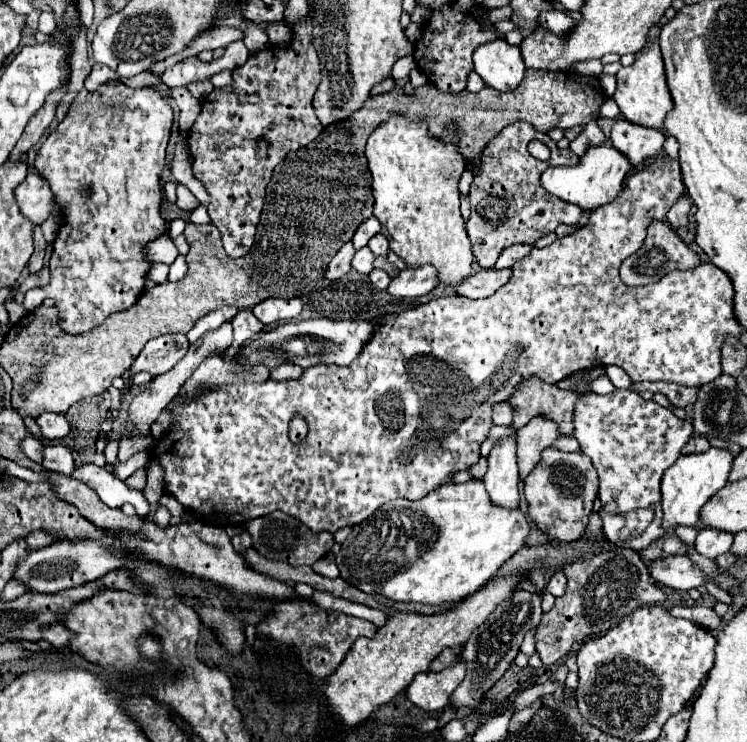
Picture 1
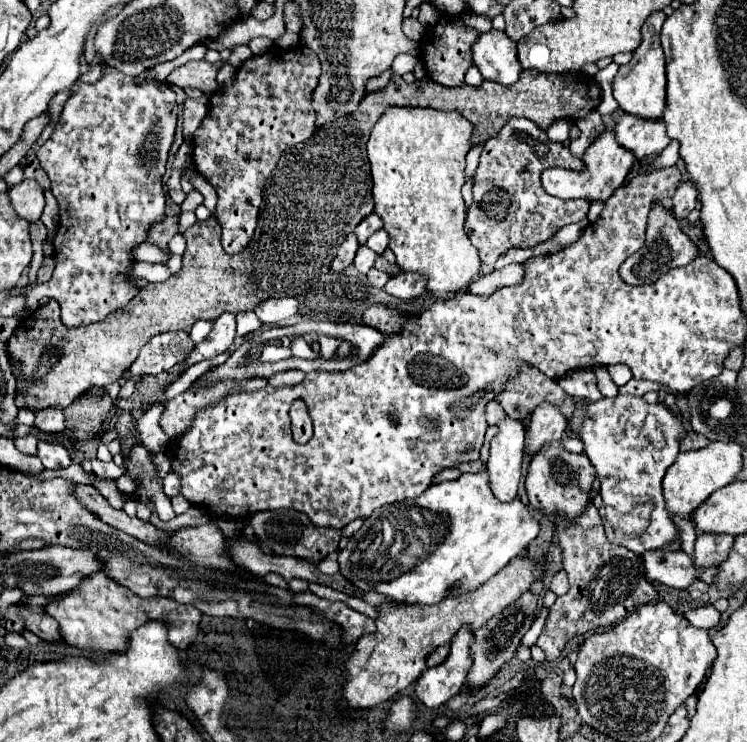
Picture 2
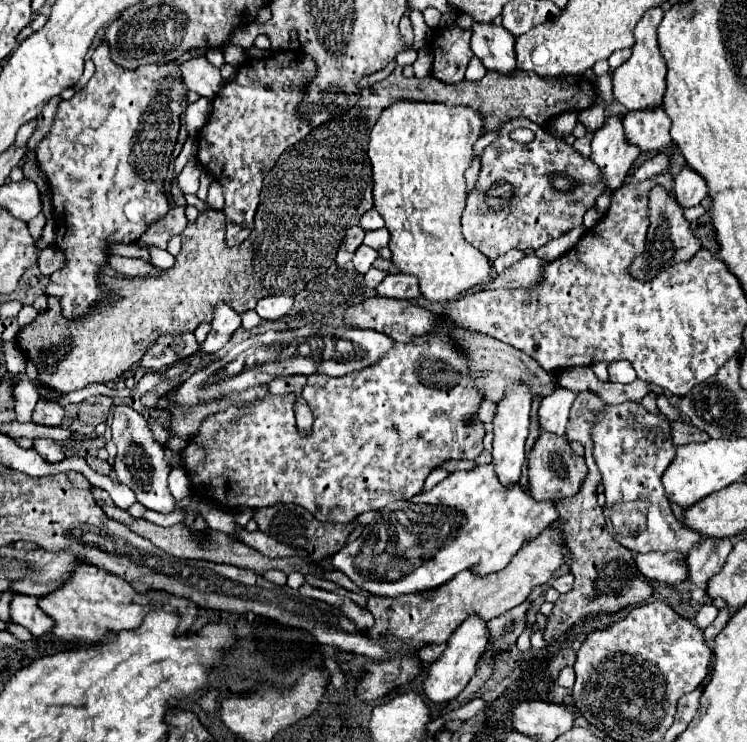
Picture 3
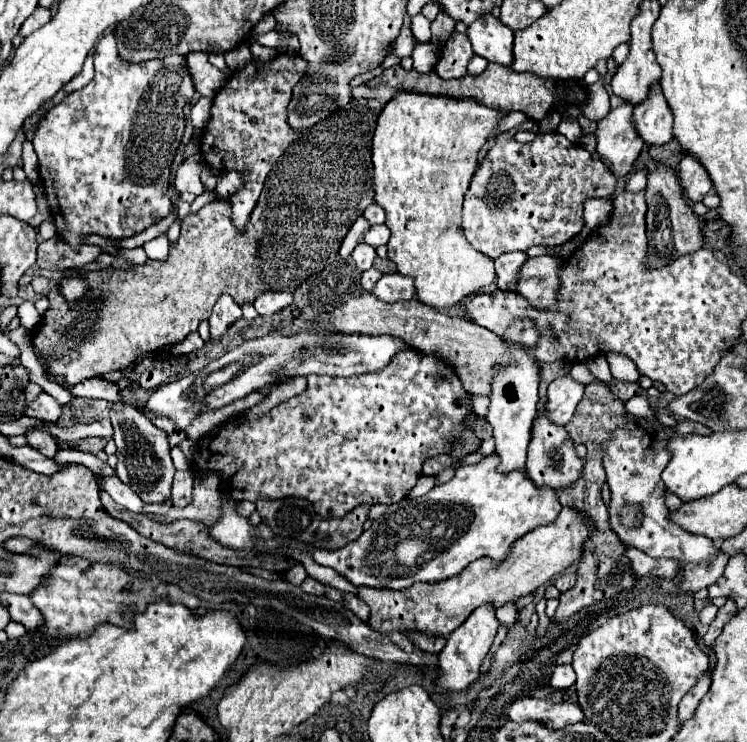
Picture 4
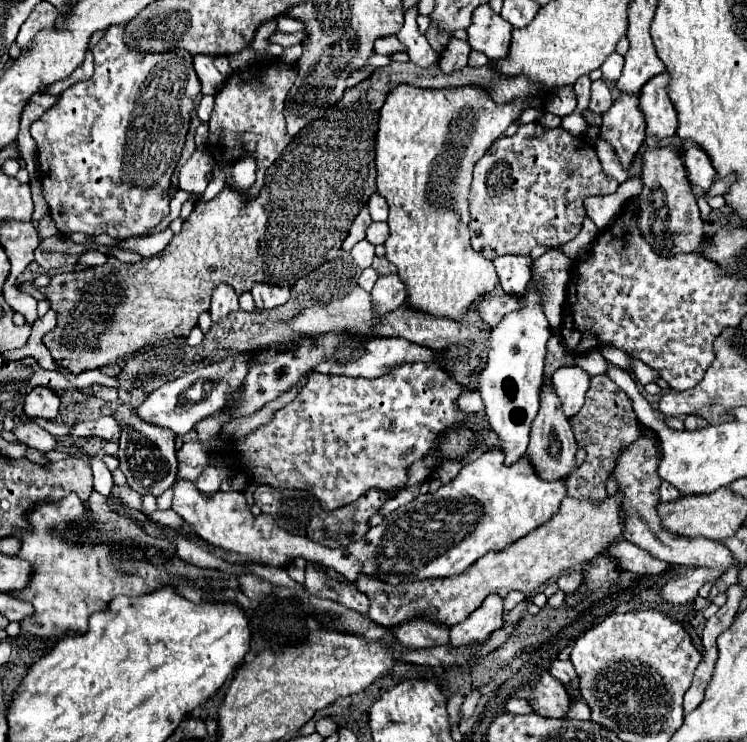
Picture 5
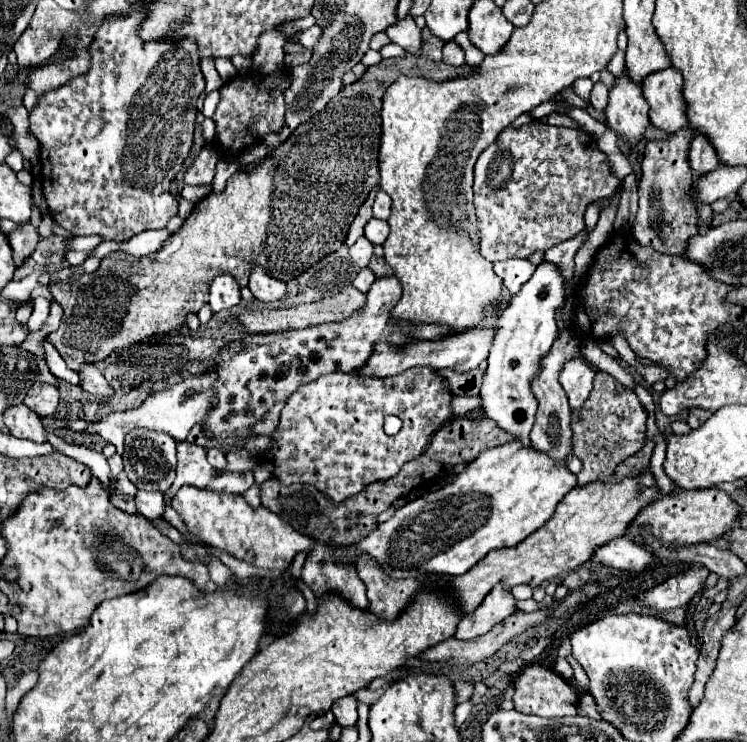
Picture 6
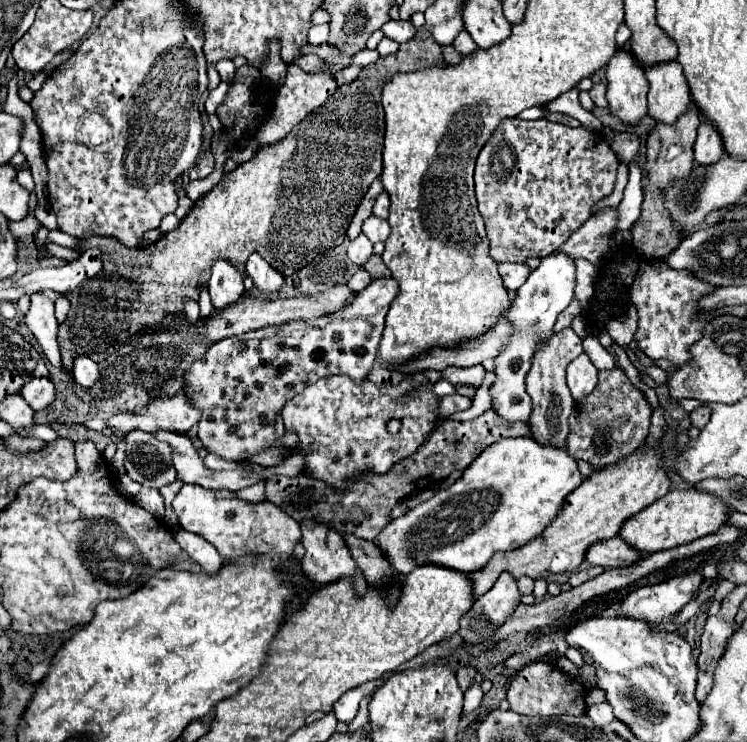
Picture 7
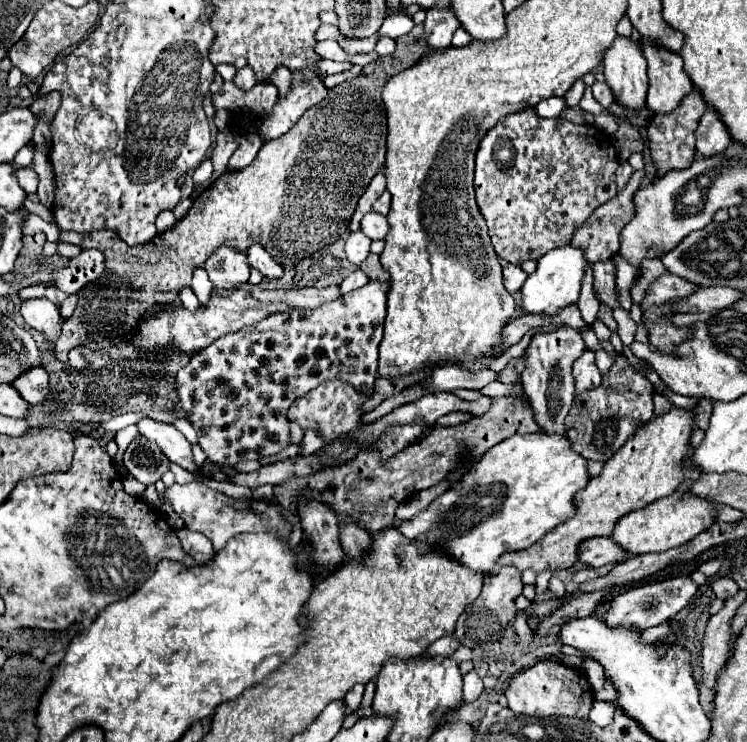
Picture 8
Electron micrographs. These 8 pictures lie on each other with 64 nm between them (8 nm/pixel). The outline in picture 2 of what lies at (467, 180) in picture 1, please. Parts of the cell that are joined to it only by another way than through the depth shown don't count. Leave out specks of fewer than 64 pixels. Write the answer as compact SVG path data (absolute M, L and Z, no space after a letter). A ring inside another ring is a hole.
M479 144L476 146L473 146L466 157L466 169L465 169L465 180L471 179L474 174L475 170L478 167L479 164L479 158L480 154L482 152L482 148L484 147L484 144Z

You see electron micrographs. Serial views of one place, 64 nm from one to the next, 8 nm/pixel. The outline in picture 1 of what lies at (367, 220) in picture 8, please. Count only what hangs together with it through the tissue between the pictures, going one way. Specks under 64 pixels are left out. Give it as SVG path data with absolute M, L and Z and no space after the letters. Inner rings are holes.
M376 234L376 236L368 242L368 248L372 250L374 256L386 256L386 254L390 252L390 248L388 248L388 240L386 240L384 234Z

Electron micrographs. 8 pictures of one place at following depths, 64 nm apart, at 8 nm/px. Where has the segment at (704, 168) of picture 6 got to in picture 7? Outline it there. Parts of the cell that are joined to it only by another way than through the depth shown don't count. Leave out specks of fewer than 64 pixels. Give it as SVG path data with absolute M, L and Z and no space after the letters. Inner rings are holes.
M702 122L698 126L698 138L694 142L694 162L696 166L708 166L722 158L722 142L720 134L716 134L710 122Z

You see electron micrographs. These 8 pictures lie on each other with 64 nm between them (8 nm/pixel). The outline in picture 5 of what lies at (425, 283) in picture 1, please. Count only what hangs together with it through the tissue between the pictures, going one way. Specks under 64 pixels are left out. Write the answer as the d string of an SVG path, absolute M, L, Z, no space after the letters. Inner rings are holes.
M398 274L380 276L372 288L372 302L380 316L402 306L406 298L408 298L408 292L406 292L404 282L398 278Z

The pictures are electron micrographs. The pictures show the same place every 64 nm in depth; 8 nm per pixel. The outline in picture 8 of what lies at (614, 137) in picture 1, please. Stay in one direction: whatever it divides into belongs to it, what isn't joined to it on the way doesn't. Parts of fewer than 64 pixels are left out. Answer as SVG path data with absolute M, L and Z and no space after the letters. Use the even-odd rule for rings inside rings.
M656 44L644 46L644 58L648 62L648 108L654 114L674 112L682 98L692 92L692 82L684 72L682 58L676 52L656 48Z

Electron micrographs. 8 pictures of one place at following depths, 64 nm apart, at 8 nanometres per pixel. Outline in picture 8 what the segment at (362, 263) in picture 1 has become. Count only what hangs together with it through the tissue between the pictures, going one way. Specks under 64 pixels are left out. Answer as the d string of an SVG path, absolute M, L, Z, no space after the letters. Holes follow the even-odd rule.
M358 230L358 234L350 234L348 240L346 240L348 260L354 262L354 264L364 262L366 256L370 254L370 244L372 244L372 240L362 230Z

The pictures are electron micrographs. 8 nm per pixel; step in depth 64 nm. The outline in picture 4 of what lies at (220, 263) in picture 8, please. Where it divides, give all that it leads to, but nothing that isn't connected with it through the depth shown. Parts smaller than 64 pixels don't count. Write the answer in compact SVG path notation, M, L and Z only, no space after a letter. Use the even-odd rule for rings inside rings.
M230 296L218 298L212 310L212 316L208 320L210 322L210 342L220 340L226 334L226 330L240 318L242 318L242 310L240 306L236 306L236 302Z

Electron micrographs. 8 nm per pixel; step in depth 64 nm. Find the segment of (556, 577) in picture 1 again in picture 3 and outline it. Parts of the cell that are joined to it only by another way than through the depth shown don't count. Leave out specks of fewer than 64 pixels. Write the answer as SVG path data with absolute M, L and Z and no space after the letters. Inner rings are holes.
M566 572L566 574L560 574L558 578L552 580L552 588L558 590L560 594L566 594L572 588L572 582L574 582L574 576L570 572Z

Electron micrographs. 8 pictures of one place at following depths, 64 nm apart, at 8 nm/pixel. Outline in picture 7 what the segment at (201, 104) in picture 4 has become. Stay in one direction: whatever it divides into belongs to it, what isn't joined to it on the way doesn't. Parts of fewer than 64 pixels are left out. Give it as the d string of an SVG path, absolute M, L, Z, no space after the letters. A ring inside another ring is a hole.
M222 82L214 92L210 92L210 96L208 96L206 102L204 102L204 106L206 106L206 114L214 114L214 112L216 112L216 106L220 106L220 104L222 104L222 98L226 98L226 90L228 90L228 86L230 86L230 84Z

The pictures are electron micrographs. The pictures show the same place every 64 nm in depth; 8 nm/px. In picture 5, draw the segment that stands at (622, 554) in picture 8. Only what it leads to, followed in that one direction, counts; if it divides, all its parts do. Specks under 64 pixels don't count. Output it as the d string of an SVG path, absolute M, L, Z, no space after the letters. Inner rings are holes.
M626 540L610 546L608 552L612 558L618 558L620 566L624 570L630 570L634 574L662 574L670 568L670 564L656 560L656 558L650 558L650 554L646 554L646 550L634 546Z

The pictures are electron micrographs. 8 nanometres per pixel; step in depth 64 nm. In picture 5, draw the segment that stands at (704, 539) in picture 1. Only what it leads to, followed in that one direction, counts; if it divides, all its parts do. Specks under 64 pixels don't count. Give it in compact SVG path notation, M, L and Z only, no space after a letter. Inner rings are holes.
M686 568L682 574L674 576L662 590L664 602L670 604L686 604L698 596L698 590L706 582L716 582L724 572L714 568Z

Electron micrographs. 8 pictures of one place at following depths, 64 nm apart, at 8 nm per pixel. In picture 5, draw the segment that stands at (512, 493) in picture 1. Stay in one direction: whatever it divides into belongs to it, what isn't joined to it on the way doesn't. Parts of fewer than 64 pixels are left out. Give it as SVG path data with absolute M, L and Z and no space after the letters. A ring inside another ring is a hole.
M528 286L522 298L526 308L506 314L506 318L492 330L492 350L488 356L488 366L482 372L480 388L486 404L486 416L500 440L498 448L506 456L506 466L512 466L526 454L530 426L540 406L542 368L546 358L546 344L550 338L550 324L540 308L538 290Z

